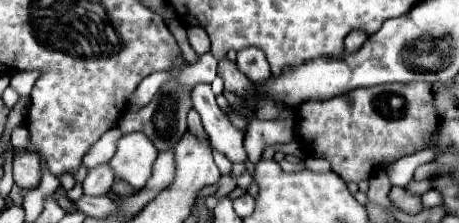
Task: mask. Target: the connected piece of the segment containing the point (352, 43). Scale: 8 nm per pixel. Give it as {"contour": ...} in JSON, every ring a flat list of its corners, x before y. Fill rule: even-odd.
{"contour":[[353,31,353,33,349,33,347,39,345,39,345,51,347,51,347,53,355,53,357,49,363,47,365,41,367,41,367,35,365,35,363,31]]}

